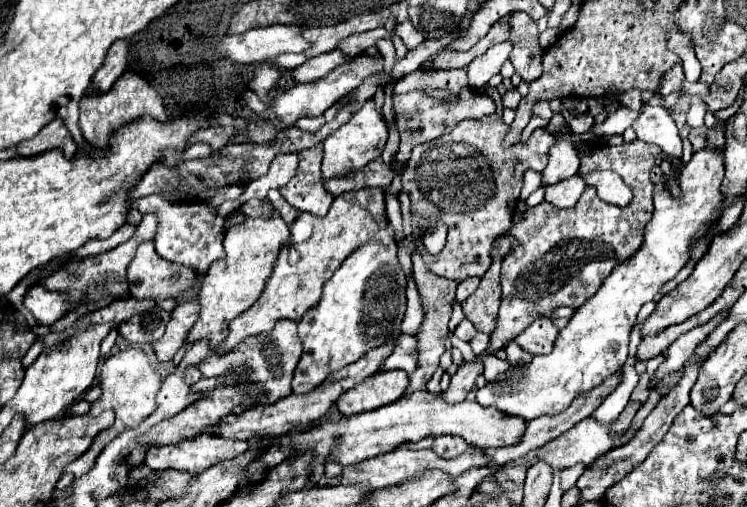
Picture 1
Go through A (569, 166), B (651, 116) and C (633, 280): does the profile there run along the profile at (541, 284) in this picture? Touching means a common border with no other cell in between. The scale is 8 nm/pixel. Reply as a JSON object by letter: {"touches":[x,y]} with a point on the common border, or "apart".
{"A":{"touches":[579,163]},"B":{"touches":[651,143]},"C":{"touches":[630,255]}}

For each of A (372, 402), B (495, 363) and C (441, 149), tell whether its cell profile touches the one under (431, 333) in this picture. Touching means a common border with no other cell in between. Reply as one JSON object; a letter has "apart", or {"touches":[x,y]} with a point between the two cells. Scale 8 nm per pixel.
{"A":{"touches":[407,386]},"B":"apart","C":{"touches":[434,273]}}

